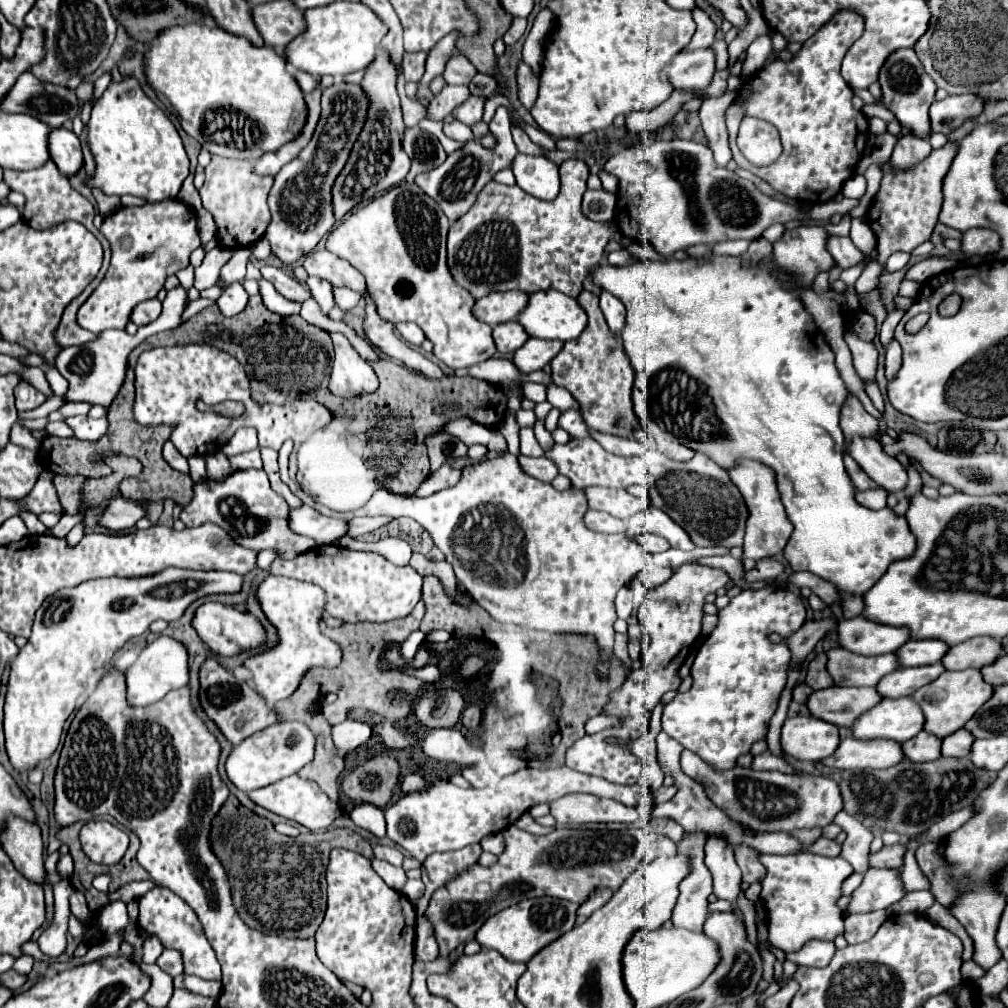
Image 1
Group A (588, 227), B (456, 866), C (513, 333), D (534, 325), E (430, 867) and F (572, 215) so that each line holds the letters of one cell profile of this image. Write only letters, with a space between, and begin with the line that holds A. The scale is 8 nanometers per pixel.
A F
B E
C
D

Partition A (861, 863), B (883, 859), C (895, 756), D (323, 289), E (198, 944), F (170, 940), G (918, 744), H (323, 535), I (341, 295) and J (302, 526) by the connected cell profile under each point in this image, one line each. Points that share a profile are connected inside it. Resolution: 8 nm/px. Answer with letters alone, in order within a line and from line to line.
A
B
C
D
E F
G
H J
I

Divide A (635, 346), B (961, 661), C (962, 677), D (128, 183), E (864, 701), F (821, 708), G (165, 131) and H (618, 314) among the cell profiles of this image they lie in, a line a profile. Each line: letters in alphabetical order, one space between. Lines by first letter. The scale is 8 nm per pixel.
A
B
C
D G
E F
H

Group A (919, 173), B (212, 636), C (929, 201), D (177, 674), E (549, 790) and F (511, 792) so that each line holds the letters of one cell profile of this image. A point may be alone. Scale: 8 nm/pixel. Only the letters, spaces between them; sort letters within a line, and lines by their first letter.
A C
B
D
E F

